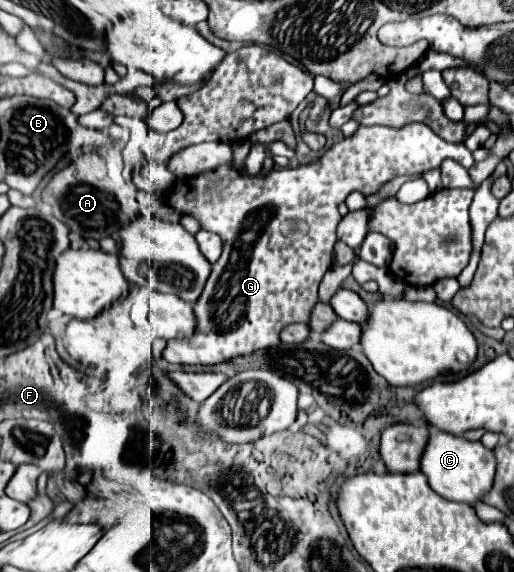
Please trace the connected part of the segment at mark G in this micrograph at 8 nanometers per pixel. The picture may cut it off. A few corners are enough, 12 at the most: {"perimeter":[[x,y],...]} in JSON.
{"perimeter":[[428,125],[360,127],[318,161],[234,161],[168,203],[220,235],[196,331],[164,359],[216,365],[308,323],[338,205],[444,159]]}

